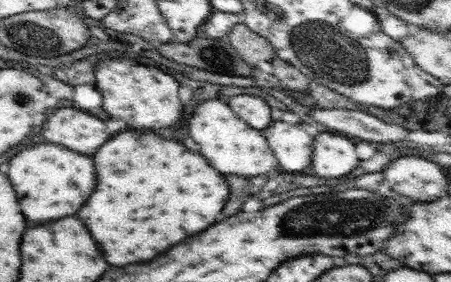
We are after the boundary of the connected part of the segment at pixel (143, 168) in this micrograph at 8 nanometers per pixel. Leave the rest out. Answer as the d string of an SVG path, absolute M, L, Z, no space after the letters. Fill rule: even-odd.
M118 133L116 137L106 141L102 149L98 149L98 153L94 155L94 165L98 187L82 207L82 221L90 229L94 241L100 245L110 265L150 261L172 245L204 231L216 221L230 193L222 173L218 173L214 167L210 169L208 161L202 155L186 149L182 143L162 139L156 133Z

